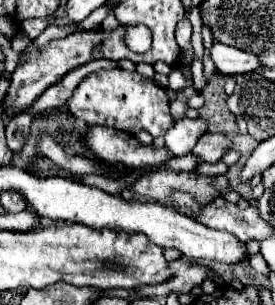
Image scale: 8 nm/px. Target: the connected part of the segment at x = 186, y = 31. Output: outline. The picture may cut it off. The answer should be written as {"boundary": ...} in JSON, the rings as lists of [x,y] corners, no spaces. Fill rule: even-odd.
{"boundary":[[[184,18],[182,24],[176,26],[176,40],[182,42],[182,48],[186,48],[186,50],[192,50],[192,46],[190,46],[190,36],[192,36],[192,26],[190,26],[190,22]]]}

